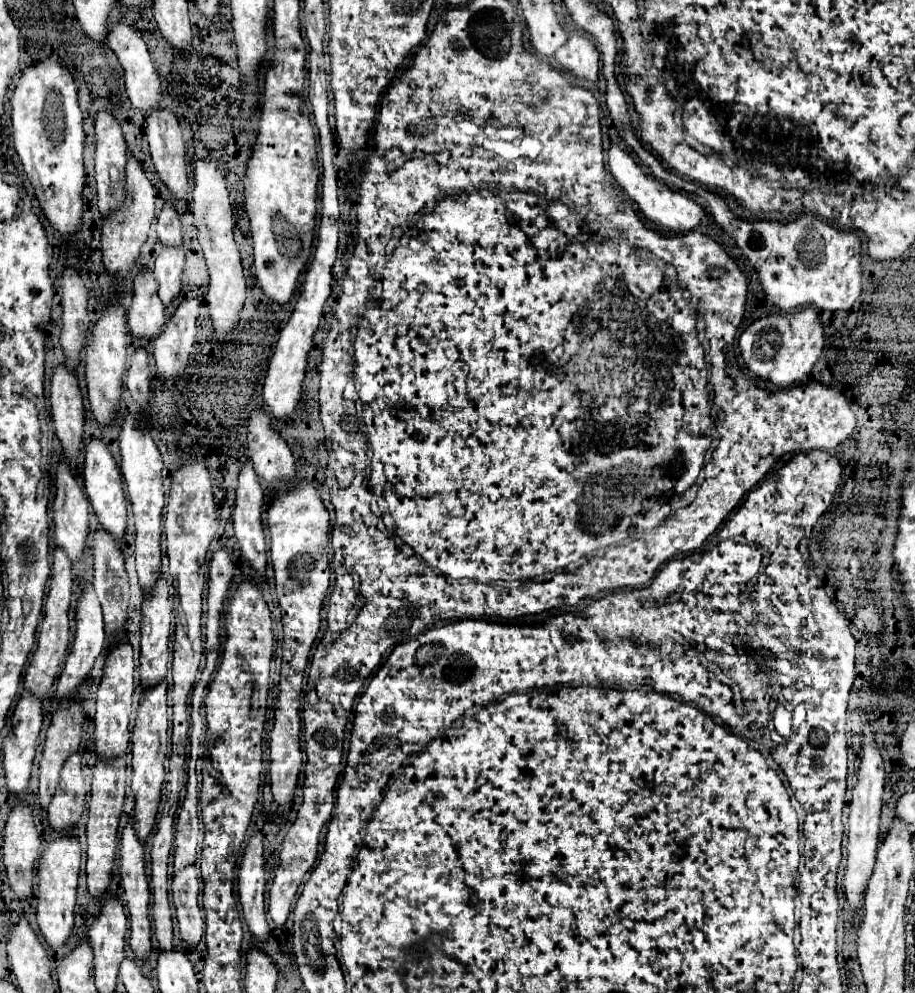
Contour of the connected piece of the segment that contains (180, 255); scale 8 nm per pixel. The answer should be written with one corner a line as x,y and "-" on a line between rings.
163,247
155,259
155,277
159,281
159,297
165,307
181,293
181,273
185,263
183,247

